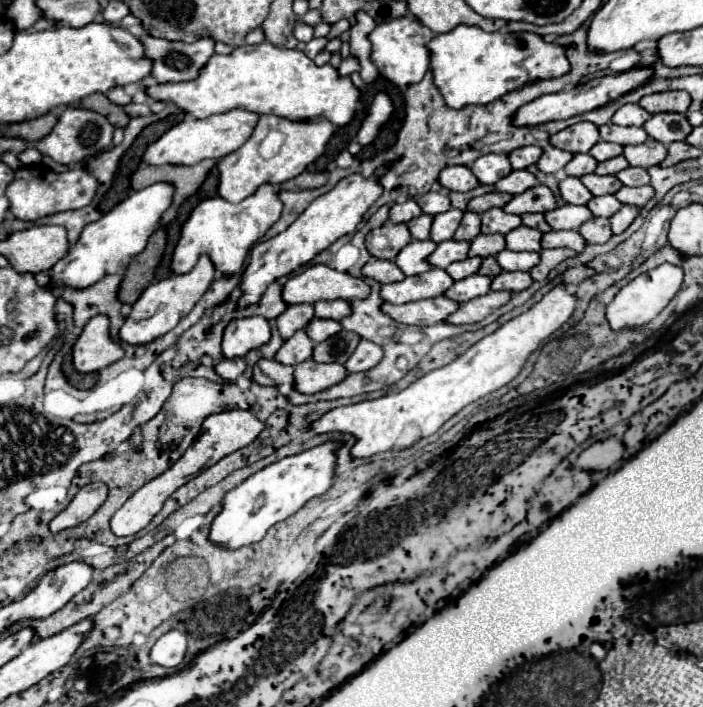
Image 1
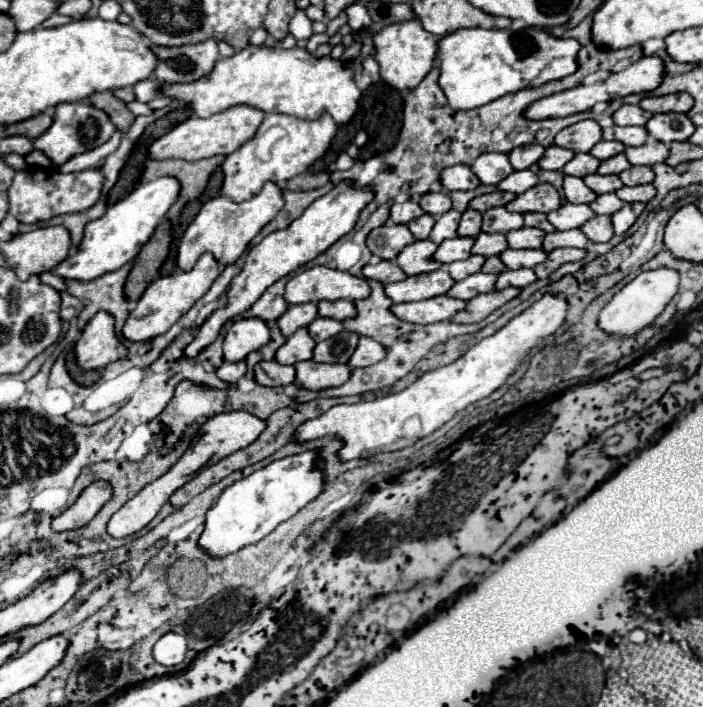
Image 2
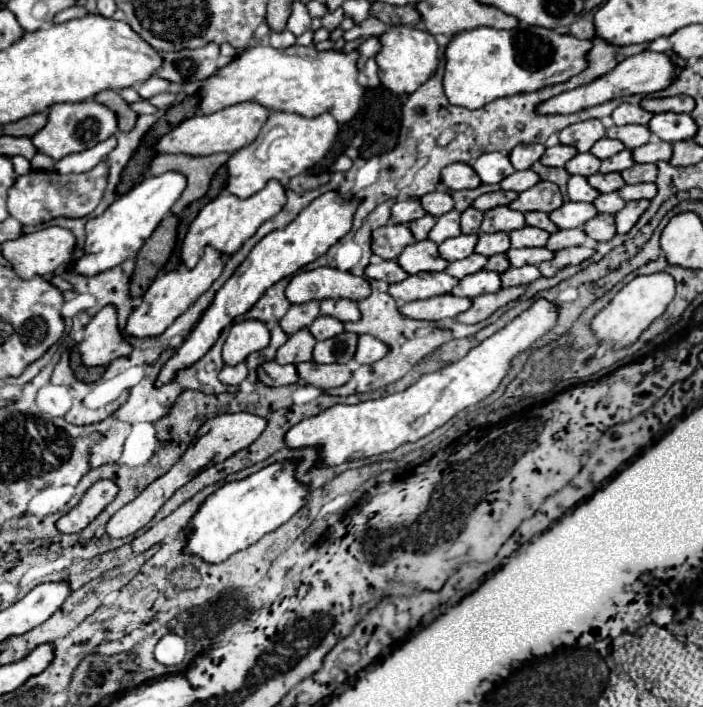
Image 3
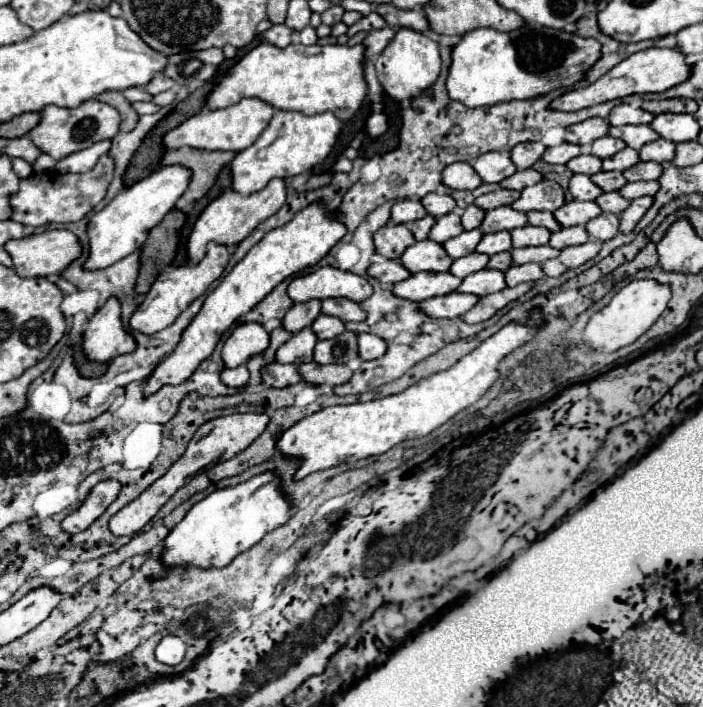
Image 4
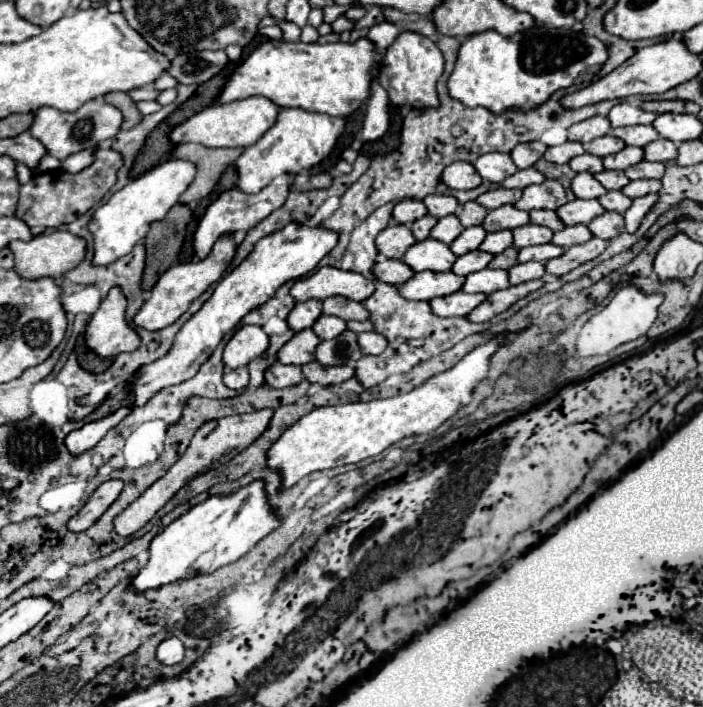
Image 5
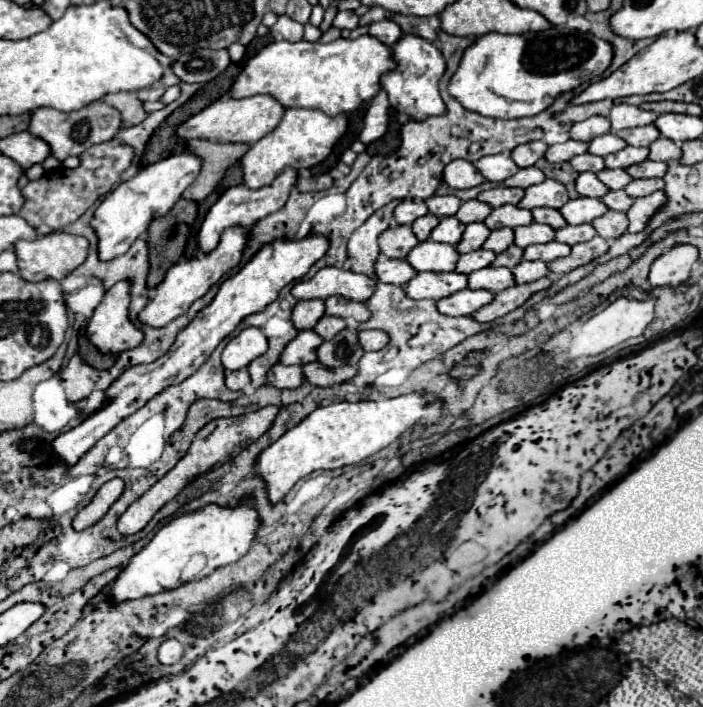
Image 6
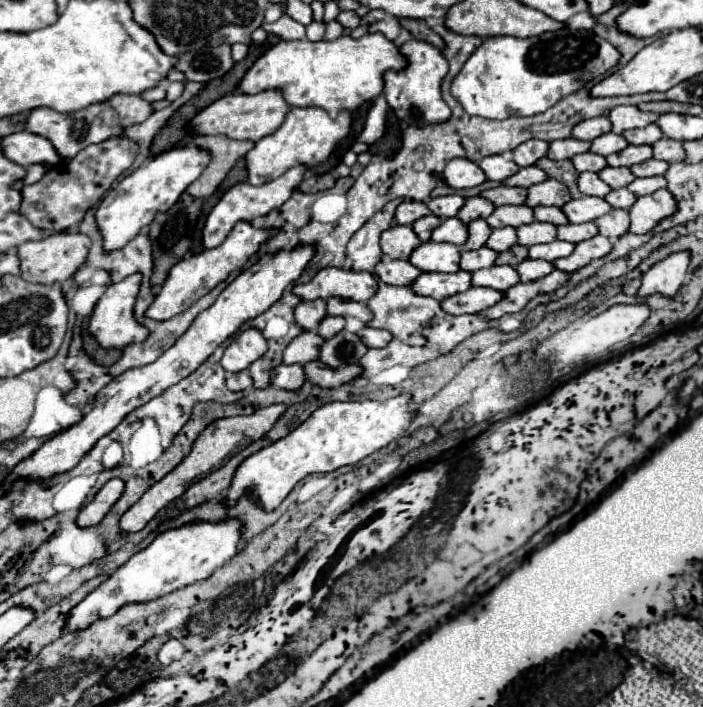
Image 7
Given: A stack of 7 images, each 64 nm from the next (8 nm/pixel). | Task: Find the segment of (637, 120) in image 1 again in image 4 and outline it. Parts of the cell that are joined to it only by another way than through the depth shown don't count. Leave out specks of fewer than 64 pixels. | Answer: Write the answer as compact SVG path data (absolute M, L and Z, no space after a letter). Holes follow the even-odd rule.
M618 104L610 112L610 124L612 126L626 126L626 124L650 124L654 114L642 110L642 108L632 108L630 104Z

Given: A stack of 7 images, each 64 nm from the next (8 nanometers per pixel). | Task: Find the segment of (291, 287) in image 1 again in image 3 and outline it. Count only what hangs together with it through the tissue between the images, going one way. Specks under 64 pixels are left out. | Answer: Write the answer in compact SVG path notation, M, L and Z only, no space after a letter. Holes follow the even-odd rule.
M316 268L308 272L296 274L286 286L286 298L292 304L304 304L310 300L326 300L326 298L348 298L348 300L364 300L370 296L370 284L366 278L354 276L350 272L340 272L336 268Z

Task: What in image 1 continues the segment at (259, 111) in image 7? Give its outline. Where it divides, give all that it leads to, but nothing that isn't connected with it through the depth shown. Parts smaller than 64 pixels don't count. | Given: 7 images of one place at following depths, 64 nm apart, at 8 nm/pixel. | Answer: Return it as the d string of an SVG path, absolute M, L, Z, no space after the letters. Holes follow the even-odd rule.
M230 110L226 114L216 114L204 120L196 120L196 118L186 118L180 124L172 126L168 132L164 132L156 142L152 142L142 160L146 164L152 166L164 166L164 164L174 164L174 166L192 166L198 164L206 158L218 160L228 156L230 152L238 150L252 134L252 130L258 124L258 114L248 112L248 110Z

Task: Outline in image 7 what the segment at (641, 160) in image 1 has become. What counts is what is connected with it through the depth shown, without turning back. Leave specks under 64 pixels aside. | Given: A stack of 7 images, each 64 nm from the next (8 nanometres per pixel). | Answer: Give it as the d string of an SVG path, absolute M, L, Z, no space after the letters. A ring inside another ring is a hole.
M660 138L656 144L652 144L654 148L654 158L656 160L666 160L666 162L676 162L676 160L684 160L684 148L680 142L670 140L670 138Z

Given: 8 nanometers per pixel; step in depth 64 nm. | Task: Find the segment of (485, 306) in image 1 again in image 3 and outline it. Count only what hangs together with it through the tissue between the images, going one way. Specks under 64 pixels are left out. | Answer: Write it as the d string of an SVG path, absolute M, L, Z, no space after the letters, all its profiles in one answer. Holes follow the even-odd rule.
M512 286L512 288L500 288L500 292L494 292L494 294L476 296L472 300L470 310L458 314L456 320L460 320L462 324L478 324L488 316L492 316L498 308L506 306L512 300L518 300L522 294L524 294L524 286Z

